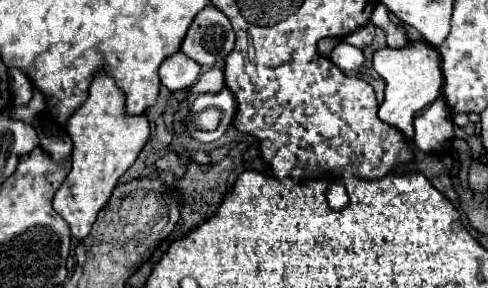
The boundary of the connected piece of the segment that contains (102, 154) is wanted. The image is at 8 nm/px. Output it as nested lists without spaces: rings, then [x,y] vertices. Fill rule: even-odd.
[[[97,71],[89,85],[85,105],[71,113],[65,129],[73,139],[73,161],[69,175],[55,193],[53,209],[69,223],[71,235],[77,241],[83,241],[89,235],[97,213],[109,201],[119,177],[135,163],[145,147],[149,139],[149,121],[145,113],[129,115],[125,111],[123,91],[119,91],[105,71]]]

